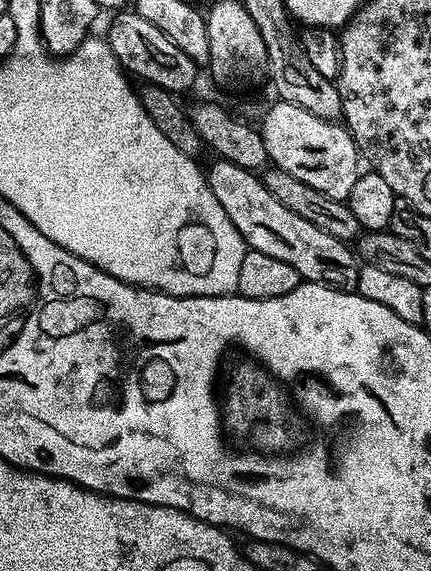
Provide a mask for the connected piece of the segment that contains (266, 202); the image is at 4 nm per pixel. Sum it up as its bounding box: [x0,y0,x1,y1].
[205,157,360,289]

